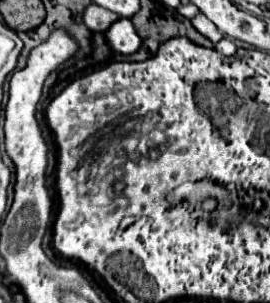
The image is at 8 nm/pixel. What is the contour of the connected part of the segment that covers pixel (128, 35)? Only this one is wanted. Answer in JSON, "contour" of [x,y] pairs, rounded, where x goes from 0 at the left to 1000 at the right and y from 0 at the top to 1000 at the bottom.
{"contour":[[[448,59],[433,66],[404,99],[396,99],[396,132],[419,152],[426,172],[448,178],[500,178],[522,158],[522,119],[507,112],[507,99],[493,92],[485,66]]]}

